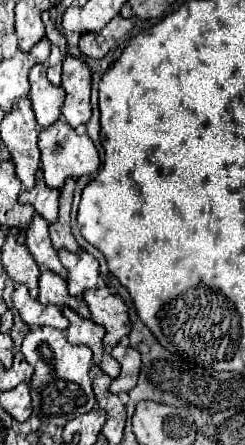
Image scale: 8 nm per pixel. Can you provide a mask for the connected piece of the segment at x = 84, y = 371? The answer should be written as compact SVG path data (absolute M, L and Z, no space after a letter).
M51 326L31 328L23 340L21 352L25 360L35 368L31 380L31 398L33 398L33 416L41 418L53 426L65 426L75 416L81 416L95 406L93 386L89 378L91 368L91 350L83 344L69 344L65 332L55 330Z

